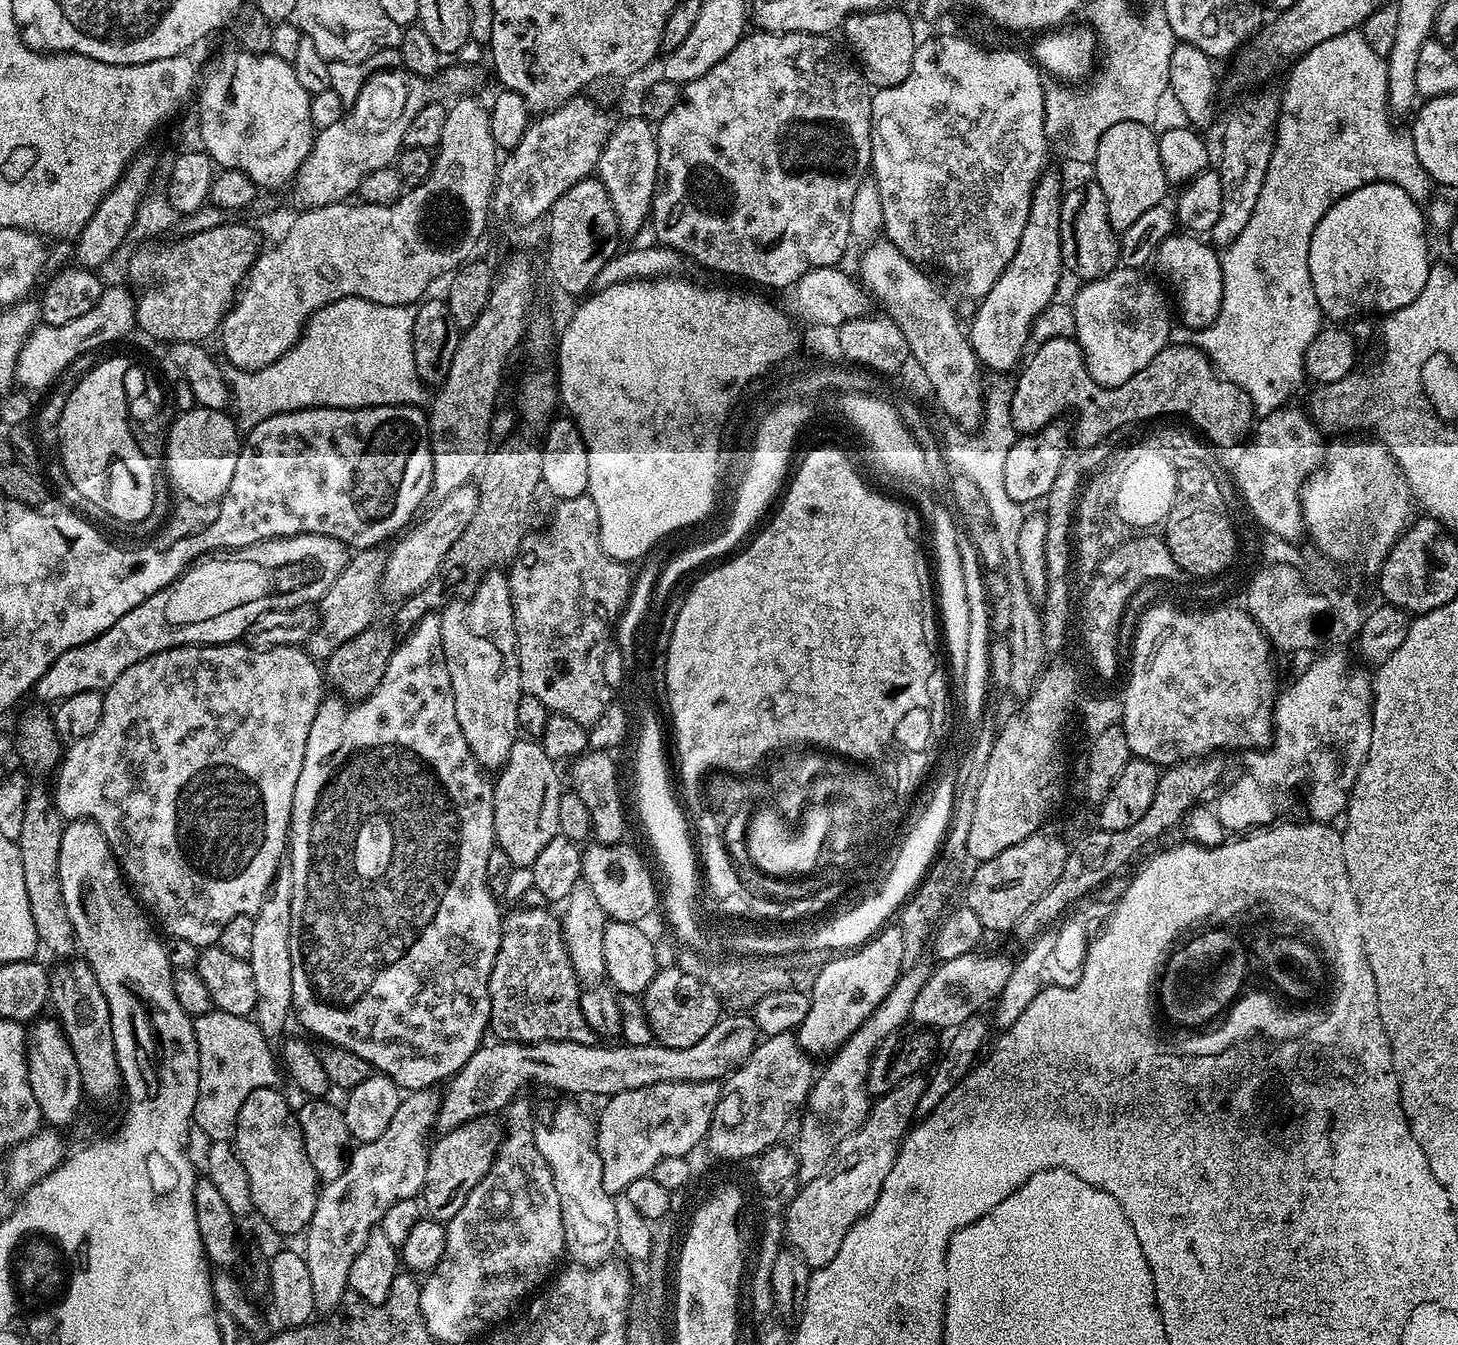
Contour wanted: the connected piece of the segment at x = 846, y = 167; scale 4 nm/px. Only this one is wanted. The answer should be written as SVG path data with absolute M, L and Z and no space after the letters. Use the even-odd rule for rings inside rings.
M753 31L751 34L745 35L740 44L734 46L729 53L726 54L721 61L717 62L708 73L702 74L701 77L694 78L688 84L683 85L680 101L674 106L674 110L670 110L670 114L666 114L664 120L659 121L658 127L655 129L656 145L658 146L658 174L656 175L656 193L652 195L652 211L650 213L650 228L656 231L656 236L661 245L665 248L672 248L675 252L679 252L681 257L693 260L696 264L701 264L704 268L709 268L712 272L725 272L728 276L745 276L748 280L753 280L756 284L765 284L768 288L784 288L787 289L796 283L797 280L803 278L808 271L818 270L819 267L835 268L841 263L839 261L844 256L844 251L848 248L848 242L853 239L851 232L851 204L854 202L855 190L858 189L859 180L869 171L872 162L872 97L870 85L864 79L861 69L847 55L836 49L836 44L827 35L819 36L818 34L806 34L805 32L761 32Z

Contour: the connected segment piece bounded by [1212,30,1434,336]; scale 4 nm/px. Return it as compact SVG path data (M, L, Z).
M1353 30L1338 34L1338 38L1330 38L1318 46L1314 46L1309 52L1305 52L1291 65L1292 73L1288 76L1288 85L1282 88L1282 99L1280 101L1280 120L1276 124L1276 142L1272 145L1272 157L1270 166L1266 170L1266 178L1262 186L1262 194L1258 194L1258 206L1254 206L1254 214L1250 214L1250 223L1242 234L1230 247L1223 249L1220 256L1222 274L1222 299L1221 308L1218 310L1216 320L1216 332L1212 336L1220 336L1220 328L1268 328L1268 324L1300 324L1300 308L1312 308L1312 265L1310 257L1312 255L1312 235L1322 222L1322 218L1332 209L1337 200L1347 196L1349 192L1358 190L1366 183L1366 178L1371 177L1373 181L1393 184L1417 202L1424 202L1433 195L1434 181L1428 172L1418 162L1418 154L1414 150L1414 142L1407 131L1399 132L1392 125L1394 121L1393 113L1388 106L1388 66L1385 57L1374 54L1370 46L1366 46L1363 35L1359 31Z

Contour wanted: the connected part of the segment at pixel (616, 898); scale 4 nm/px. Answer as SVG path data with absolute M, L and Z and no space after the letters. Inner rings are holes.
M592 842L583 849L581 858L581 877L583 883L590 886L590 890L594 890L594 898L598 898L598 906L602 906L605 916L613 921L622 923L632 923L639 925L644 919L651 914L655 908L658 908L658 884L652 881L652 872L648 869L648 864L635 852L632 848L627 848L627 843L619 844L602 844Z

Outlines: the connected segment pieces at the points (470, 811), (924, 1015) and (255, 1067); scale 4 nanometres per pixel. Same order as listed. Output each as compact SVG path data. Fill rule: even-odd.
M429 614L416 623L415 628L407 633L397 643L395 652L392 653L390 662L386 666L386 674L382 682L366 699L359 702L349 702L339 695L321 699L320 709L314 718L314 726L310 726L310 738L306 738L306 758L302 762L302 774L298 774L298 786L294 786L294 802L292 803L292 826L290 829L290 867L294 878L294 894L292 895L292 917L290 918L290 962L292 963L292 1003L295 1015L300 1015L300 1020L313 1032L313 1037L321 1036L328 1044L337 1044L340 1048L350 1050L358 1054L358 1058L366 1058L377 1073L384 1073L392 1077L393 1082L401 1090L419 1090L432 1088L439 1080L447 1081L466 1066L466 1062L482 1047L480 1040L490 1028L492 1015L490 1014L490 970L494 970L494 958L498 958L498 946L502 942L502 911L498 905L498 897L493 894L488 885L486 874L486 862L490 862L490 854L496 844L494 834L494 787L491 779L487 780L485 769L481 768L470 746L466 742L466 734L462 734L462 726L458 726L458 714L454 710L454 690L450 686L450 674L446 670L444 651L442 650L442 622L439 615Z
M979 951L970 954L962 954L962 958L950 958L943 962L937 963L928 974L928 980L922 986L922 990L918 990L918 998L914 998L914 1006L912 1007L911 1019L917 1020L917 1025L923 1026L928 1030L937 1030L936 1028L948 1028L947 1030L955 1030L960 1024L966 1022L972 1016L977 1015L983 1004L991 1005L997 999L1003 986L1006 984L1007 978L1011 974L1013 961L1007 960L1004 956L980 956Z
M213 1010L195 1017L192 1025L198 1042L200 1063L198 1098L192 1119L195 1127L200 1127L208 1135L209 1141L232 1140L242 1102L246 1102L254 1090L271 1088L277 1083L277 1057L255 1019Z

